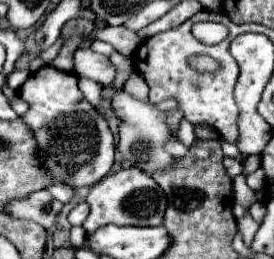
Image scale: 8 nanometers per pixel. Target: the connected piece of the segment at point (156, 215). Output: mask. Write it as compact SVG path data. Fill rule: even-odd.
M136 166L126 168L126 170L118 170L114 174L108 174L106 178L102 178L98 184L92 186L86 202L90 206L90 216L86 218L86 222L82 226L84 226L88 236L92 232L96 232L100 226L106 226L106 224L160 226L162 220L164 220L166 206L168 206L166 194L158 186L158 182L148 172L144 172Z

